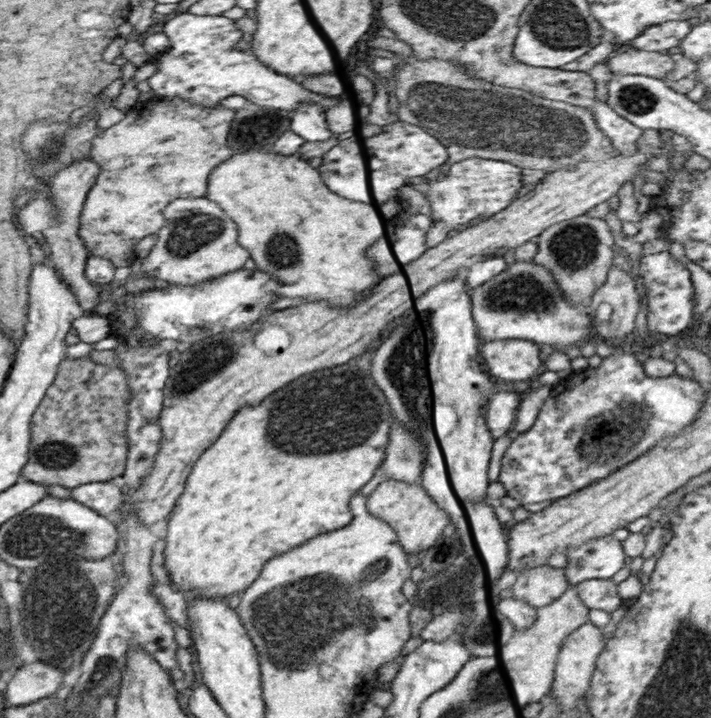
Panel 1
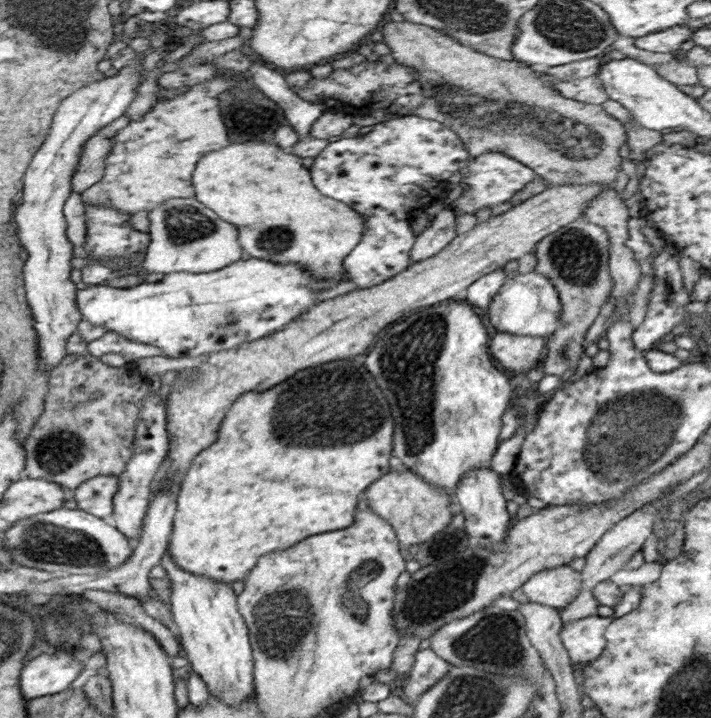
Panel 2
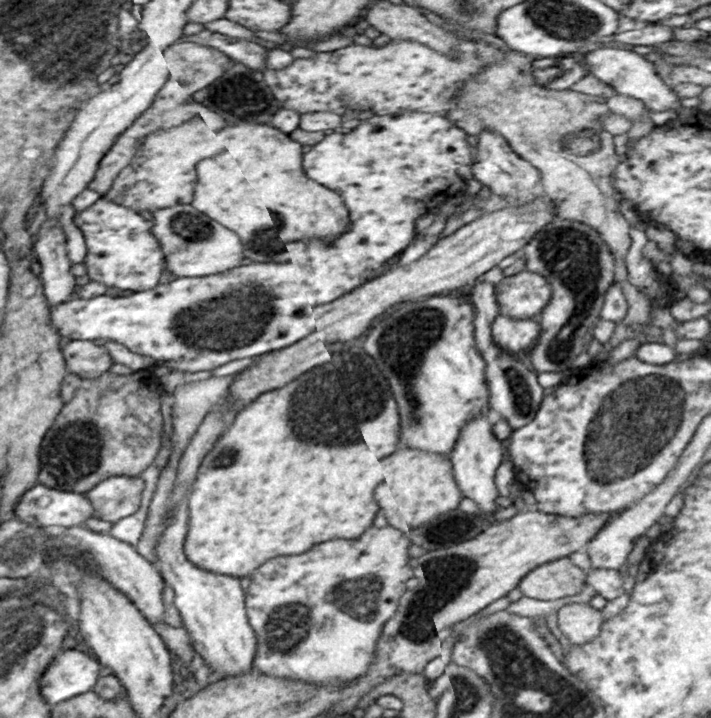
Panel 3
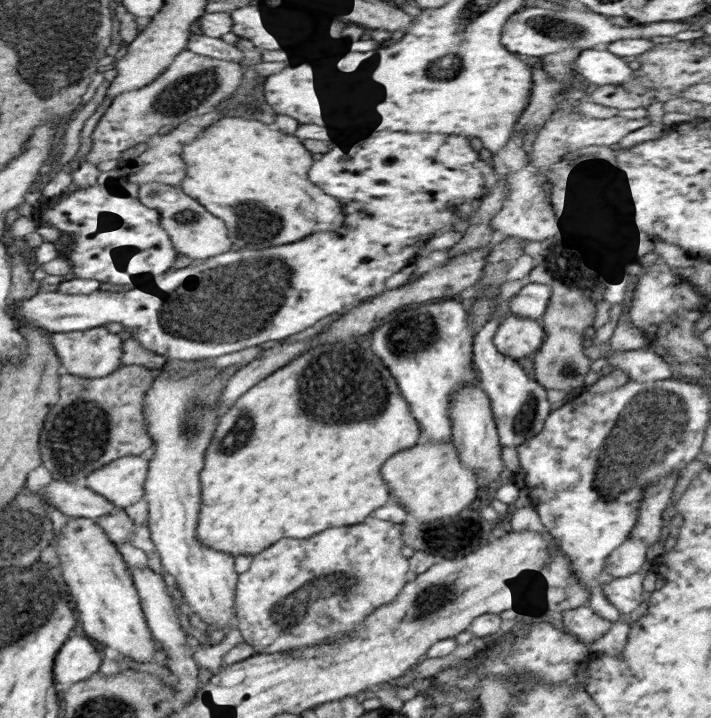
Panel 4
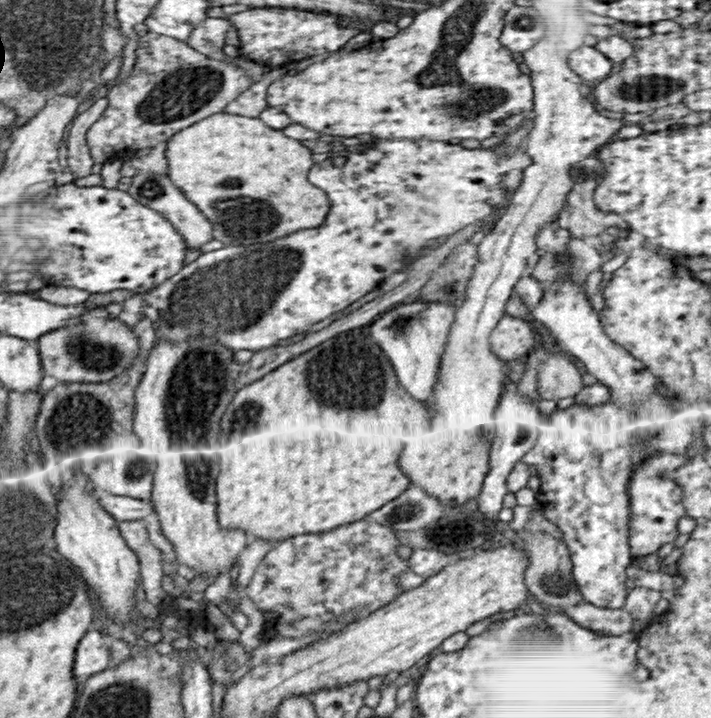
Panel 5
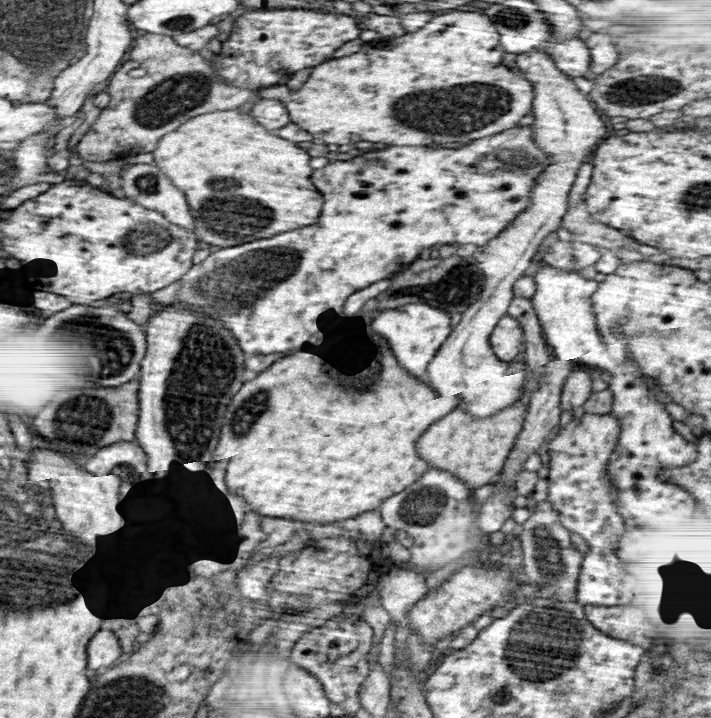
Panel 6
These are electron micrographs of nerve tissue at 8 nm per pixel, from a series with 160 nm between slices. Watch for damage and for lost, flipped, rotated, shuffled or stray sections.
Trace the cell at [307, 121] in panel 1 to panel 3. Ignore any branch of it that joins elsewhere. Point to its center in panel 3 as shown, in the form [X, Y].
[249, 52]

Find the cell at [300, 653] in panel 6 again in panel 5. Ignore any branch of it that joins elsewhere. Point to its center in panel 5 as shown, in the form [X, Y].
[338, 706]

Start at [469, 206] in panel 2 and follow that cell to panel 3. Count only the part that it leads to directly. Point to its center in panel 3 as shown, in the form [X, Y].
[496, 164]

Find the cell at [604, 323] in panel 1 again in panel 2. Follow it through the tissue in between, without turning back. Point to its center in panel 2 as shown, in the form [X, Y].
[496, 106]

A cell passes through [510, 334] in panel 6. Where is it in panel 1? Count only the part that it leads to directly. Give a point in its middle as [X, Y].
[513, 360]

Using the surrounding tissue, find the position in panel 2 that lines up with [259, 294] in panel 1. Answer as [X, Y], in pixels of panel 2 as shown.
[254, 296]

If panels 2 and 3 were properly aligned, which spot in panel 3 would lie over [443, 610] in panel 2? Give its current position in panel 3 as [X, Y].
[439, 601]

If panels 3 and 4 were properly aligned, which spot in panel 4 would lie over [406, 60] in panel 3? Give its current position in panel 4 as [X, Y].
[410, 69]

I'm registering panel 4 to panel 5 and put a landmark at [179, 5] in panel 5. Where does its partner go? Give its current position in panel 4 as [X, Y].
[184, 5]

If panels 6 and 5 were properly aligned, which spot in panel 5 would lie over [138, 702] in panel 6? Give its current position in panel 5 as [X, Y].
[133, 704]

